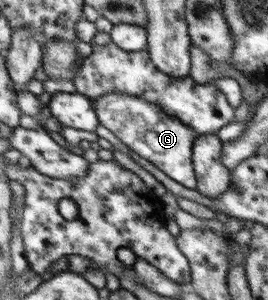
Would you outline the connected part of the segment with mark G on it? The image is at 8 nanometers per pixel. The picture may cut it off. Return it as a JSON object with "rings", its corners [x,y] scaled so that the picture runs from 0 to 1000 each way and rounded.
{"rings":[[[448,303],[377,317],[343,340],[381,423],[418,437],[485,500],[590,557],[634,597],[701,630],[735,630],[716,537],[724,473],[735,460],[728,430],[631,387],[593,350]]]}

